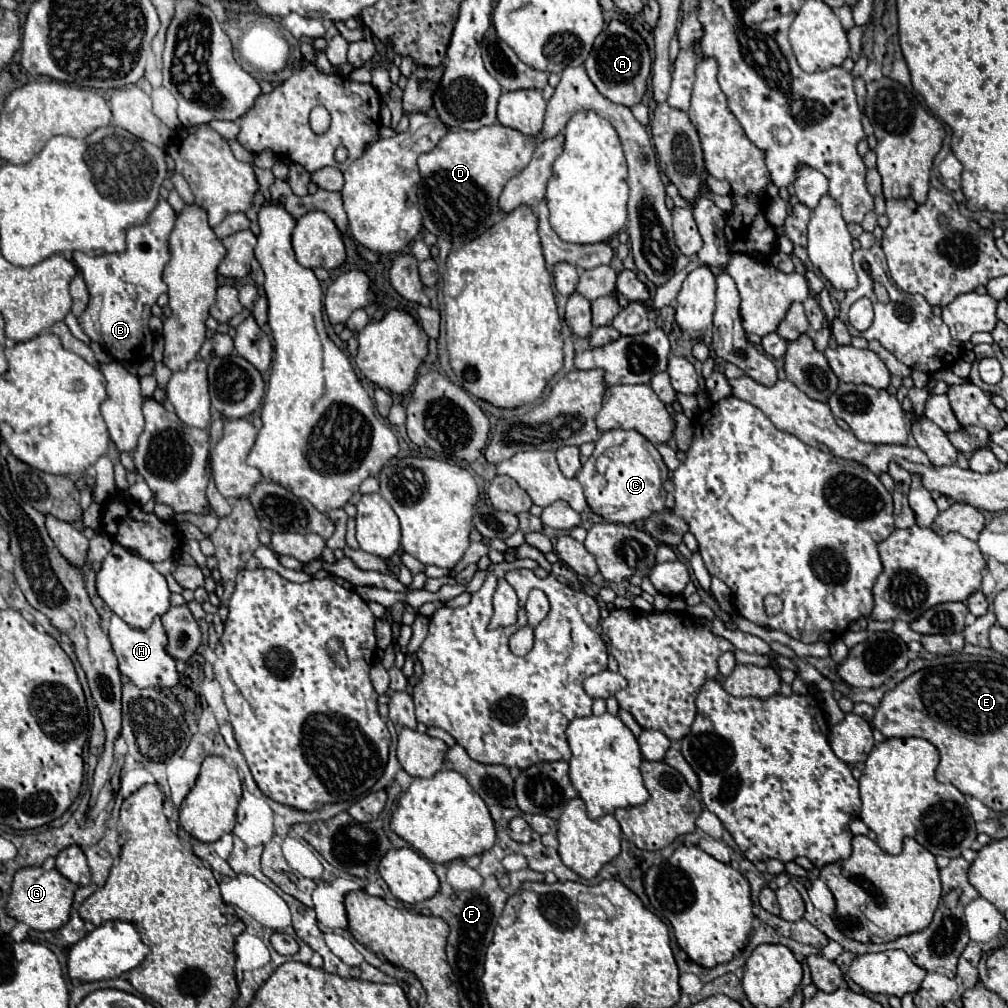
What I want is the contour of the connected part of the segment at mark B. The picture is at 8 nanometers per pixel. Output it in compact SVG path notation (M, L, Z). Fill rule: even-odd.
M160 199L156 209L150 213L146 225L130 227L126 237L126 251L114 255L92 257L76 251L74 263L82 269L84 281L90 291L90 301L84 313L78 317L84 333L100 343L116 361L122 363L142 363L150 359L154 337L148 327L152 317L150 309L158 295L166 293L166 283L162 281L162 271L170 261L168 237L174 229L174 211L168 201ZM100 305L100 311L98 311Z

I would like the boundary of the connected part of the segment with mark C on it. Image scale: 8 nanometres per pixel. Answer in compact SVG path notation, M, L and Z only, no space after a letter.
M612 429L598 437L594 453L582 465L576 479L584 487L586 501L596 515L602 515L606 521L612 523L632 525L664 509L660 489L665 474L668 474L668 469L657 448L650 441L632 429Z

